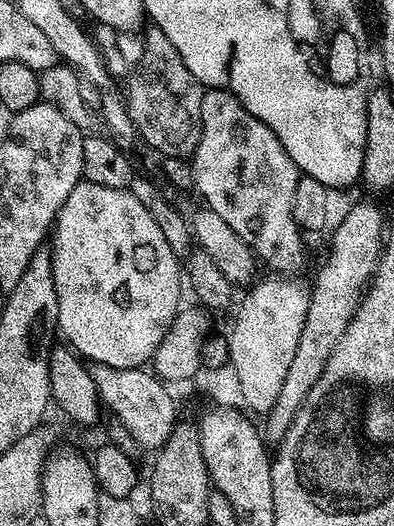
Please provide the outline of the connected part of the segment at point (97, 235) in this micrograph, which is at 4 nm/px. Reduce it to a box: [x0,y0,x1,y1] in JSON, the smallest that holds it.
[52,181,184,369]

